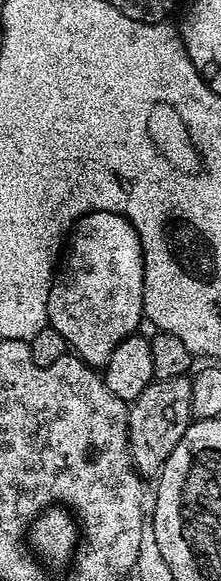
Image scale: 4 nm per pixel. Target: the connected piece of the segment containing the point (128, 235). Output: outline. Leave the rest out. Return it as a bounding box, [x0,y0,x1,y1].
[49,211,145,369]

